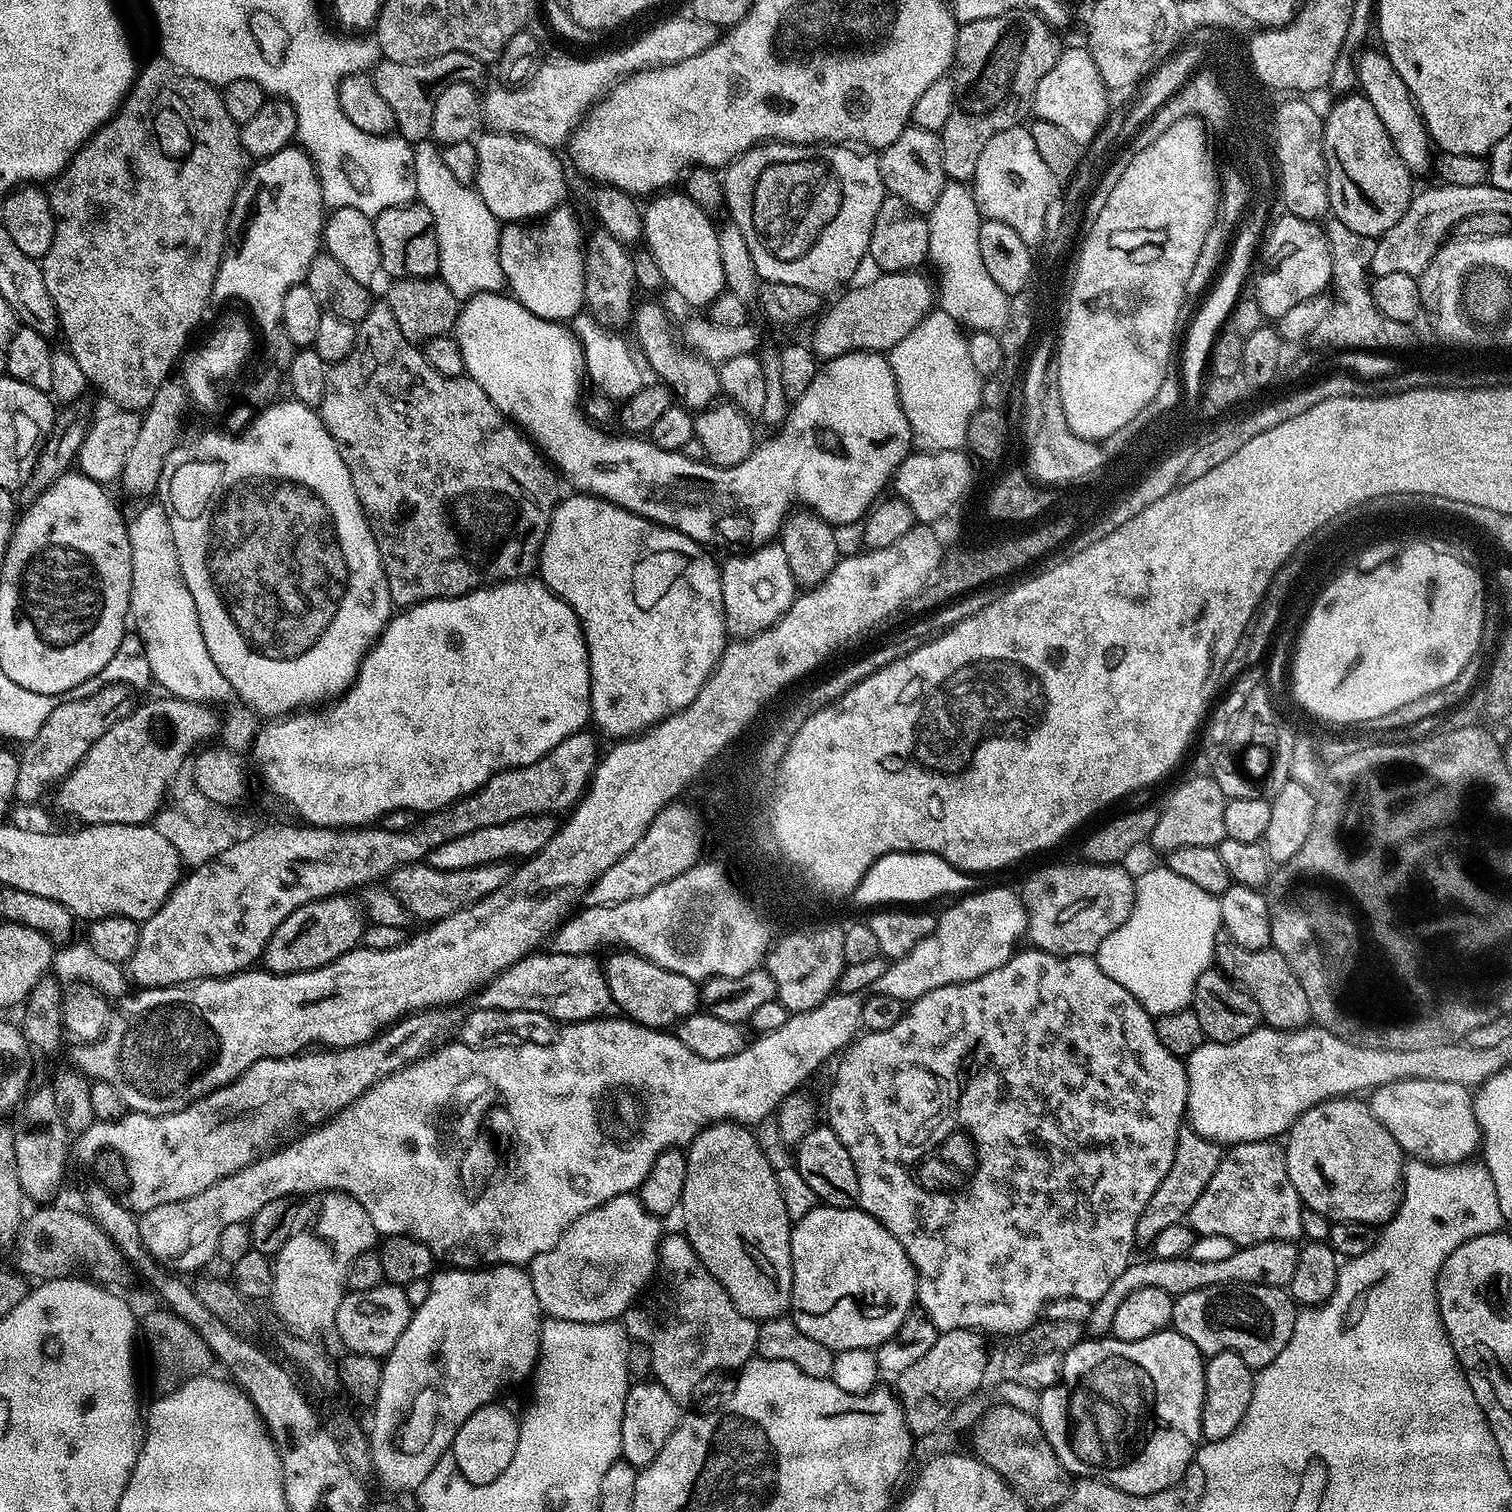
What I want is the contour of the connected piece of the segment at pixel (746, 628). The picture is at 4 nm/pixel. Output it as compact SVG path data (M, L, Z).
M779 543L753 547L745 556L732 556L720 569L724 621L729 637L747 638L774 626L796 601L798 586L790 574L790 564Z

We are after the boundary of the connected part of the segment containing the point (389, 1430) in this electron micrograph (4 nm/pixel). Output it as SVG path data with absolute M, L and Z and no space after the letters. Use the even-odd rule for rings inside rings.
M497 1264L485 1266L479 1270L440 1270L431 1277L430 1294L426 1294L426 1302L413 1311L406 1330L402 1330L402 1338L393 1346L383 1361L384 1373L382 1386L378 1390L378 1399L372 1412L372 1432L370 1428L370 1452L372 1448L372 1464L376 1467L376 1476L388 1488L396 1492L411 1493L423 1480L430 1470L434 1470L434 1462L442 1458L451 1449L458 1430L462 1430L462 1422L470 1418L482 1406L493 1403L499 1392L507 1390L511 1384L520 1384L533 1375L536 1359L540 1356L540 1325L542 1309L538 1302L538 1294L534 1294L534 1282L531 1275L523 1267L514 1264Z

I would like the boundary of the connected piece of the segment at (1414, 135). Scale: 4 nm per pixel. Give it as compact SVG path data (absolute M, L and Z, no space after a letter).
M1368 50L1359 57L1356 68L1359 91L1368 99L1370 106L1374 106L1378 118L1382 118L1382 126L1386 126L1386 134L1390 134L1390 142L1394 142L1394 150L1398 150L1398 158L1406 162L1406 166L1413 174L1420 174L1427 168L1429 171L1434 164L1432 138L1428 135L1428 128L1424 124L1424 119L1420 117L1420 110L1406 82L1402 82L1398 70L1394 70L1390 58L1384 55L1383 51Z

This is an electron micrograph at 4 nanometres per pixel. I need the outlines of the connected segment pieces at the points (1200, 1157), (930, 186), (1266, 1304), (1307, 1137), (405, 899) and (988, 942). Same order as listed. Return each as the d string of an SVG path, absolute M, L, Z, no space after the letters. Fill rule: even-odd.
M1190 1126L1181 1127L1174 1163L1170 1166L1166 1178L1162 1178L1158 1190L1154 1190L1150 1202L1146 1202L1146 1210L1142 1210L1142 1214L1138 1218L1137 1245L1155 1245L1158 1234L1162 1234L1162 1230L1166 1230L1166 1226L1174 1226L1187 1217L1194 1202L1198 1202L1198 1198L1202 1198L1202 1190L1206 1190L1206 1182L1210 1182L1210 1178L1214 1178L1214 1170L1218 1170L1221 1155L1221 1145L1214 1144L1211 1140L1205 1140Z
M909 126L890 142L878 156L880 173L887 195L902 198L916 212L926 214L938 202L946 183L944 163L940 153L940 137L930 130Z
M1219 1284L1202 1290L1190 1290L1190 1294L1175 1297L1172 1302L1171 1327L1181 1332L1205 1356L1217 1356L1219 1352L1236 1352L1254 1370L1270 1366L1290 1334L1294 1334L1297 1305L1283 1288L1271 1288L1261 1284Z
M1337 1098L1335 1100L1323 1100L1321 1104L1316 1104L1310 1110L1306 1110L1300 1117L1294 1121L1291 1128L1286 1133L1286 1141L1283 1145L1284 1157L1286 1158L1286 1170L1290 1174L1290 1182L1294 1182L1294 1190L1298 1190L1301 1201L1307 1207L1313 1208L1314 1211L1328 1217L1332 1222L1337 1220L1349 1220L1350 1222L1362 1222L1373 1226L1383 1226L1395 1216L1400 1209L1400 1201L1404 1199L1404 1166L1406 1163L1406 1153L1400 1149L1398 1142L1394 1142L1394 1134L1374 1118L1371 1107L1364 1104L1360 1098Z
M427 862L403 864L391 872L390 887L409 917L416 919L417 916L423 922L435 922L494 894L494 890L508 881L509 873L504 872L504 867L503 863L497 862L458 870L438 870L431 868Z
M988 886L955 902L957 904L950 905L944 913L939 913L936 929L929 936L922 938L906 955L889 963L886 974L882 974L874 985L876 992L911 1002L922 998L922 994L930 994L930 990L982 978L982 974L990 974L990 970L998 970L998 966L1005 964L1014 955L1018 948L1016 943L1022 940L1028 927L1028 914L1024 910L1024 901L1019 891L1011 892L1008 888Z

